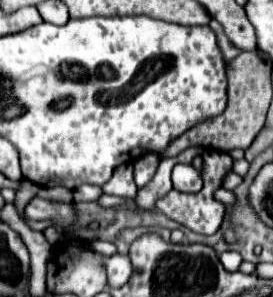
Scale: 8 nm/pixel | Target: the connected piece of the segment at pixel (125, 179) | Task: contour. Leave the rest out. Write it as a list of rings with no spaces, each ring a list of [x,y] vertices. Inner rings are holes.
[[[122,164],[120,168],[116,168],[114,176],[102,186],[104,194],[114,194],[114,196],[122,196],[122,198],[136,198],[136,184],[134,184],[133,165]]]

